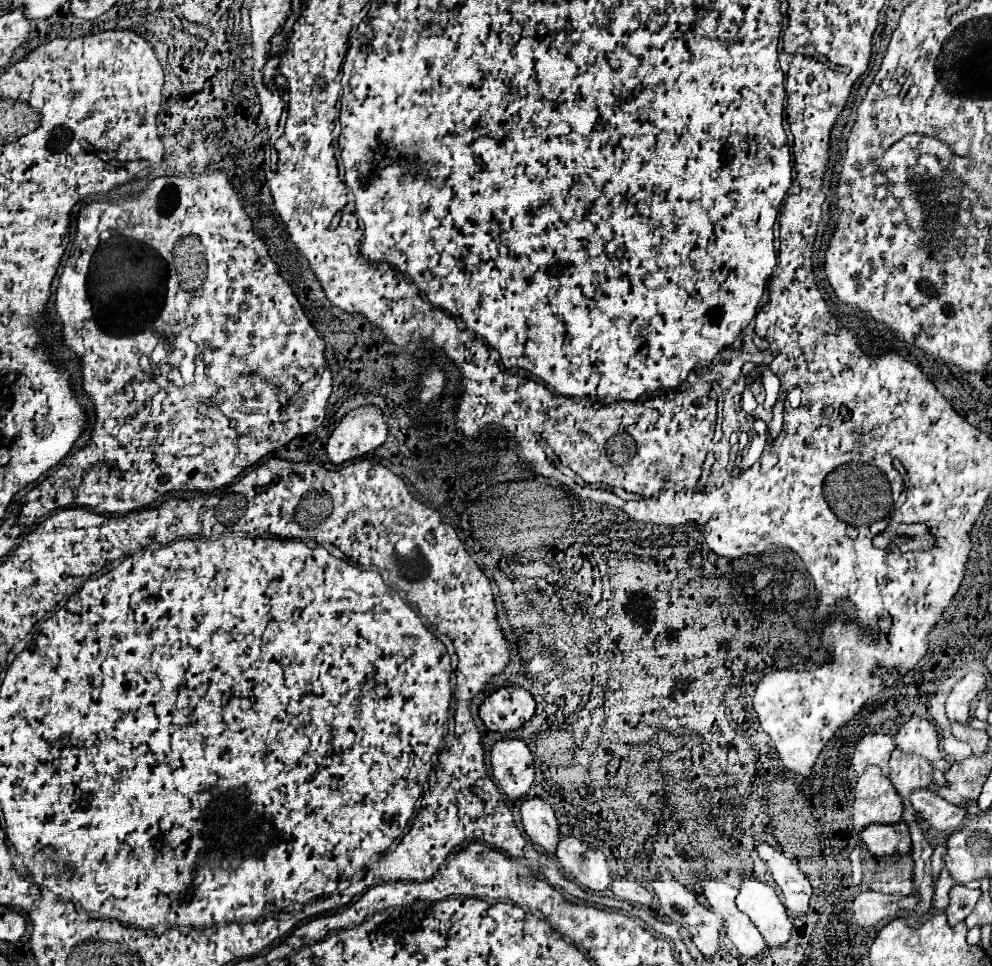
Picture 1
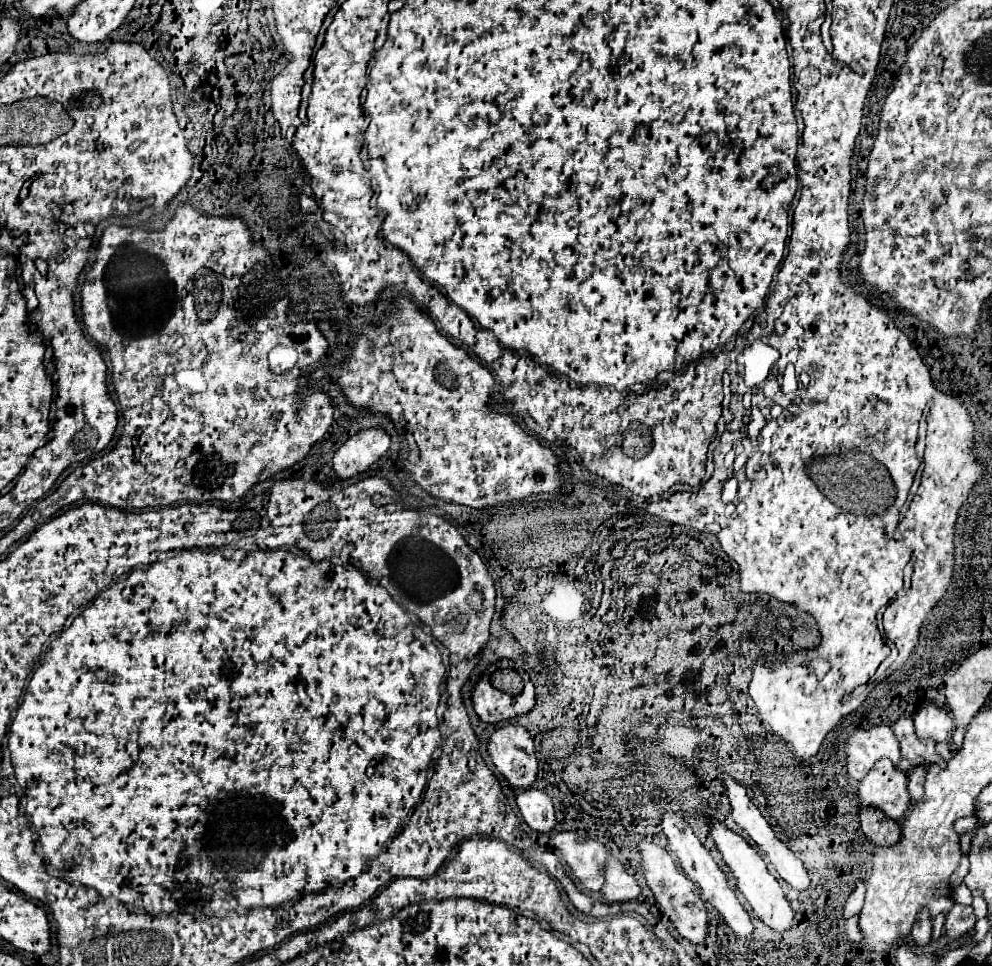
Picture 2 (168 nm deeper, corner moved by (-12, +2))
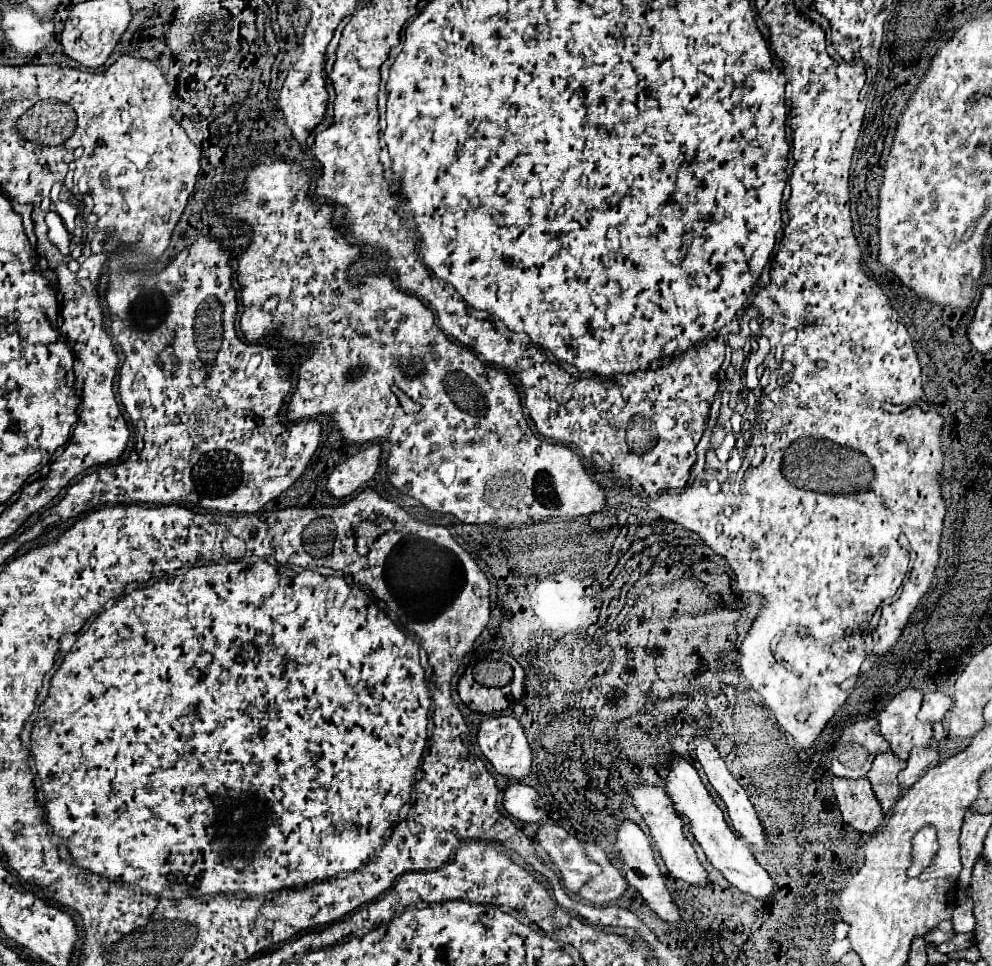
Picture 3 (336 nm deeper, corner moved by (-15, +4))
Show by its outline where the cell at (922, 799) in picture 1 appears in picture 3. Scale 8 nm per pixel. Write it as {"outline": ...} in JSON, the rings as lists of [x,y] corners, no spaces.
{"outline":[[[932,744],[928,748],[912,748],[910,758],[906,762],[906,768],[898,776],[900,788],[908,790],[920,776],[924,776],[924,772],[930,766],[936,766],[938,762],[940,762],[940,756],[938,756],[938,746],[936,744]]]}

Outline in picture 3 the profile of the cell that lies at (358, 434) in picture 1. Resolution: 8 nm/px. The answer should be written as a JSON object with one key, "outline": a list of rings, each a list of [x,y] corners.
{"outline":[[[372,444],[366,450],[348,456],[342,464],[338,464],[330,478],[328,478],[328,492],[336,498],[350,496],[354,490],[364,486],[378,470],[380,466],[380,454],[382,448],[380,444]]]}

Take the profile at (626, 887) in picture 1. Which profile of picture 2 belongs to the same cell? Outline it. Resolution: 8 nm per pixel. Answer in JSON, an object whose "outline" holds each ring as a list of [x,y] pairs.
{"outline":[[[609,856],[605,862],[605,886],[601,886],[599,894],[605,902],[613,904],[637,898],[641,894],[641,888],[635,878],[627,874],[625,868],[613,856]]]}

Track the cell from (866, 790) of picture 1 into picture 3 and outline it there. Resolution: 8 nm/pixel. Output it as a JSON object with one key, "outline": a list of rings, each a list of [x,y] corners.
{"outline":[[[880,752],[872,764],[872,770],[866,774],[884,812],[890,812],[896,800],[900,798],[900,786],[896,776],[902,768],[904,762],[896,760],[892,752]]]}

